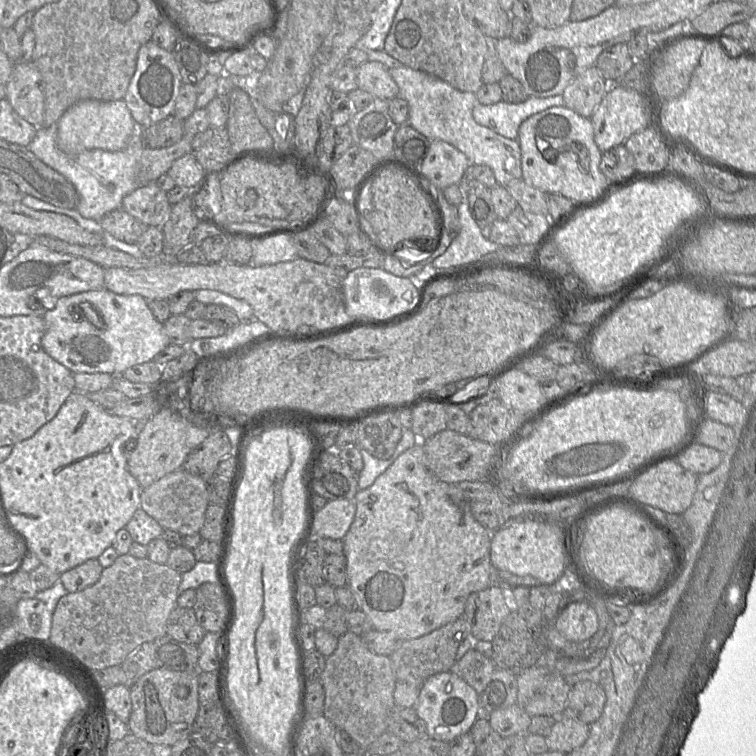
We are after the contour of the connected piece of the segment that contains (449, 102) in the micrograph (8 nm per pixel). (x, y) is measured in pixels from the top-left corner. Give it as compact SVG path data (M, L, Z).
M405 65L389 68L389 72L399 87L398 96L409 104L408 123L413 128L428 139L440 139L450 143L465 154L471 165L490 167L497 183L501 186L506 187L511 180L522 179L521 150L518 141L506 138L491 128L476 122L473 117L473 108L479 101L475 92L461 91L435 75Z

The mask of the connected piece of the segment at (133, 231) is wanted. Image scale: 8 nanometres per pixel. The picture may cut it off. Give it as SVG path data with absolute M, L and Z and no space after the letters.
M123 209L106 213L98 222L105 231L127 244L136 244L149 227Z

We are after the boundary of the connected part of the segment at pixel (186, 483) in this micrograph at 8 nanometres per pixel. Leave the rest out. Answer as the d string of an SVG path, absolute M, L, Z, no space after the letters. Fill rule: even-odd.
M182 467L148 487L142 488L141 492L141 508L154 518L163 529L176 531L182 536L200 532L208 505L206 481L187 472Z

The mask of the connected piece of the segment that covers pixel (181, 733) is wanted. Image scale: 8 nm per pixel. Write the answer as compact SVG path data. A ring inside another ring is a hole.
M155 668L142 675L131 687L131 712L128 719L130 733L149 744L172 746L181 738L187 736L198 713L199 702L199 670L171 671ZM177 686L187 686L189 695L179 698L176 695Z

